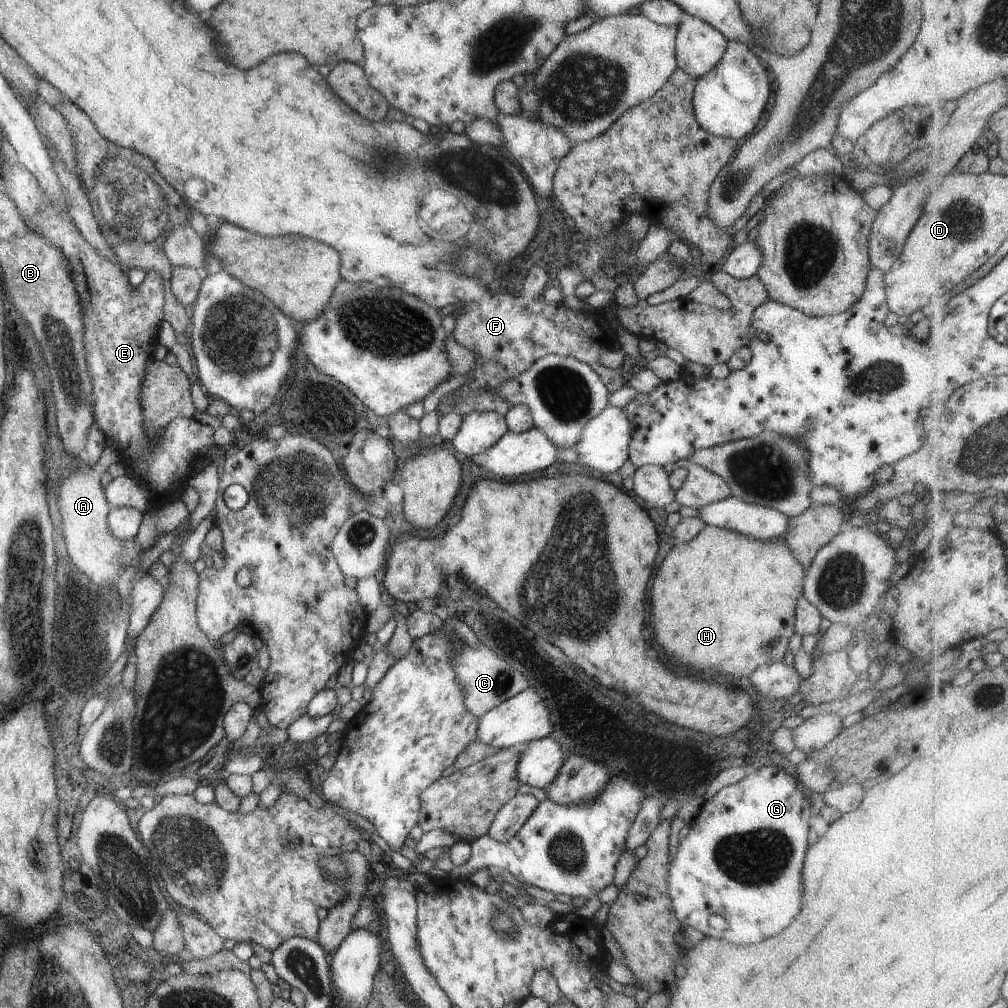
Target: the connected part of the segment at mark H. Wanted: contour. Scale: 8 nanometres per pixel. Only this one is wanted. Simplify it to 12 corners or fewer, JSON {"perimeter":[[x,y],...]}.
{"perimeter":[[706,525],[651,590],[675,664],[782,660],[804,569],[784,536]]}

